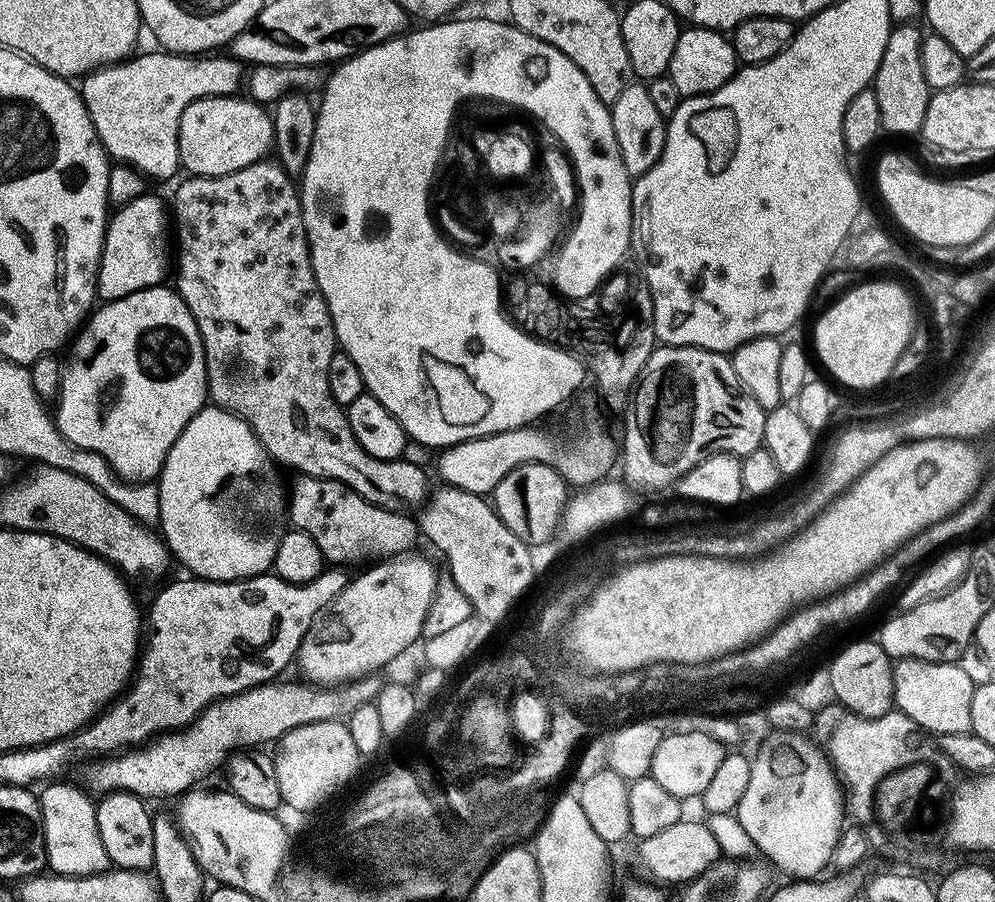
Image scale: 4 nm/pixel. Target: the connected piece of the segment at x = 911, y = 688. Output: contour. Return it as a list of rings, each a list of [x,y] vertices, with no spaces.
[[[898,660],[892,670],[894,704],[902,714],[937,737],[968,732],[970,722],[970,698],[974,698],[976,684],[972,676],[959,663],[943,664],[929,660]]]

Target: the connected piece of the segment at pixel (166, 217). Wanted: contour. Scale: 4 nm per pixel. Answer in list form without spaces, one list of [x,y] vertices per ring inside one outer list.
[[[145,194],[134,198],[128,204],[121,204],[111,213],[108,221],[108,230],[104,233],[104,249],[102,250],[102,258],[100,259],[100,269],[98,270],[98,278],[96,279],[96,294],[101,301],[107,302],[110,300],[117,300],[118,298],[126,298],[130,294],[134,294],[138,290],[146,290],[147,288],[154,288],[165,283],[164,275],[168,272],[168,240],[170,244],[170,212],[164,204],[156,196]]]

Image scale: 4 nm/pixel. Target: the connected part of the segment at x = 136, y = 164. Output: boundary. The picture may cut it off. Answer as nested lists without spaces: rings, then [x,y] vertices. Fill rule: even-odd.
[[[155,51],[89,72],[82,80],[82,99],[113,161],[129,164],[145,178],[168,180],[182,168],[180,151],[174,146],[174,126],[179,124],[186,106],[207,96],[237,95],[245,83],[246,68],[228,54]]]

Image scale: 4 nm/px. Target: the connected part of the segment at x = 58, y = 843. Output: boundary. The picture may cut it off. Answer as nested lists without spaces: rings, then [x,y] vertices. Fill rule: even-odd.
[[[48,782],[39,789],[40,829],[44,835],[44,859],[47,867],[62,876],[93,876],[111,869],[112,863],[98,838],[96,805],[83,787]]]

